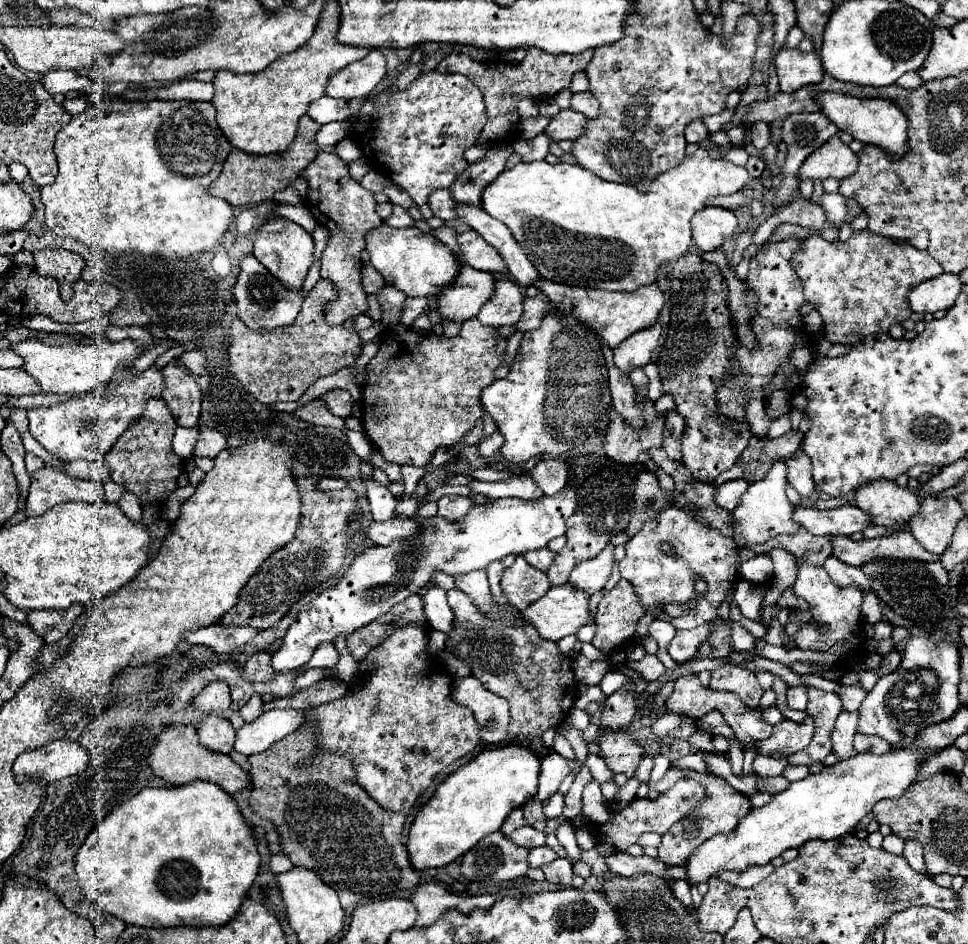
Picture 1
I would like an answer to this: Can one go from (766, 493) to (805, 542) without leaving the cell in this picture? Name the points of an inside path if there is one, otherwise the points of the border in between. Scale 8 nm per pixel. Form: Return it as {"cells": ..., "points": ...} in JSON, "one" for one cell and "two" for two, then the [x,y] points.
{"cells":"two","points":[[746,547],[747,545],[754,545],[757,543],[766,542],[766,540],[769,540],[770,538],[773,538],[777,535],[795,534],[800,526]]}

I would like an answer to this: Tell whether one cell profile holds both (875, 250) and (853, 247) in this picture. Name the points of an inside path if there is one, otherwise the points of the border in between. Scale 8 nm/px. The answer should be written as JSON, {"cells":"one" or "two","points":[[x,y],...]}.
{"cells":"one","points":[[864,248]]}

